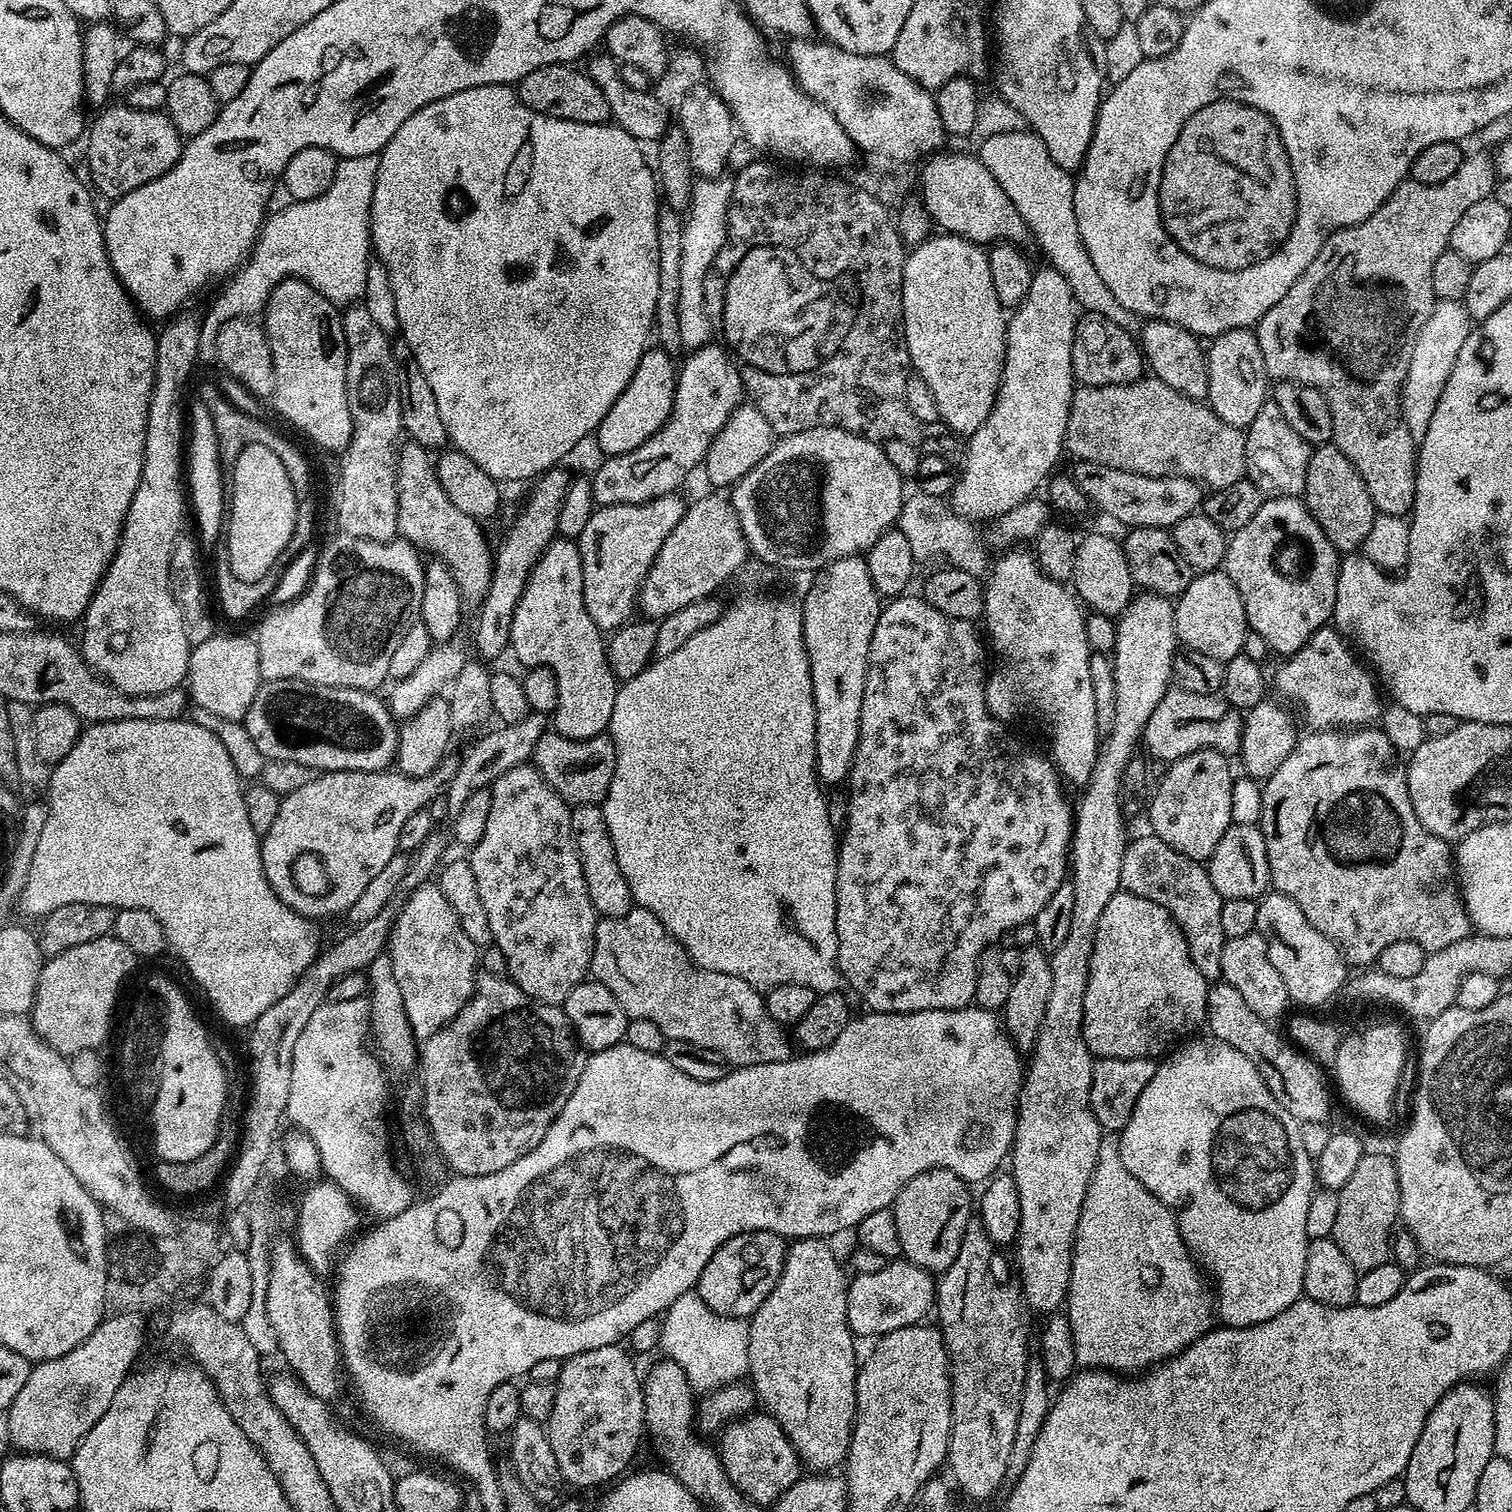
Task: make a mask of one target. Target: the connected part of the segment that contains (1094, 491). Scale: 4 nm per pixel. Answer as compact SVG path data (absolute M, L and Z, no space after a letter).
M1089 460L1073 463L1072 481L1088 500L1089 505L1101 508L1112 520L1125 524L1125 529L1156 527L1170 530L1182 518L1193 515L1202 504L1202 488L1197 481L1181 476L1147 476L1123 472Z

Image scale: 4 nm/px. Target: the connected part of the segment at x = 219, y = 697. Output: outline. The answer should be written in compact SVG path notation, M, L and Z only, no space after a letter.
M214 634L189 653L188 692L194 704L209 709L215 719L241 721L262 683L255 641L248 635Z

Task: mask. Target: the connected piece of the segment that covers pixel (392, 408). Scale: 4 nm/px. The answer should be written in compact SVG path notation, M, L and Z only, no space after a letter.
M363 302L347 305L340 321L346 338L346 398L350 406L352 437L342 453L344 461L340 464L336 520L343 535L367 540L395 540L398 536L396 457L404 432L396 369L398 361L392 353L389 333L374 323L374 317Z

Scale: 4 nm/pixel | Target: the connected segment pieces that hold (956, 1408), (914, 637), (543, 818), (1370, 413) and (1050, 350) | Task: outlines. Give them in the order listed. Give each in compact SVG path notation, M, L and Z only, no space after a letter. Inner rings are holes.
M979 1223L969 1224L960 1243L958 1258L954 1258L947 1270L939 1273L934 1301L934 1316L940 1319L938 1327L944 1335L952 1377L952 1432L948 1436L946 1464L952 1467L953 1478L972 1500L990 1499L1008 1476L1010 1450L1018 1430L1018 1410L1030 1359L1028 1340L1020 1325L1022 1296L1015 1287L1012 1289L1010 1285L1003 1284L992 1273L992 1259L996 1252L997 1245L992 1243Z
M901 594L901 595L899 595L899 596L897 596L897 597L895 597L895 598L892 598L892 599L889 599L889 600L888 600L888 601L887 601L887 603L885 603L885 604L884 604L884 605L883 605L883 607L881 607L881 610L880 610L880 617L879 617L879 618L878 618L878 622L877 622L877 623L876 623L876 625L875 625L875 626L874 626L874 634L873 634L873 635L872 635L872 641L871 641L871 642L870 642L870 654L869 654L869 655L868 655L868 669L867 669L867 670L866 670L866 686L865 686L865 687L864 687L864 693L863 693L863 694L862 694L862 714L861 714L861 715L860 715L860 729L859 729L859 730L858 730L858 746L857 746L857 747L856 747L856 753L855 753L855 754L854 754L854 758L853 758L853 759L852 759L852 769L851 769L851 770L849 770L849 771L848 771L848 778L847 778L847 781L846 781L846 789L847 789L847 788L848 788L848 817L846 817L846 818L845 818L845 820L844 820L844 832L843 832L843 828L842 828L842 835L841 835L841 836L840 836L840 837L839 837L839 840L838 840L838 851L837 851L837 854L836 854L836 937L837 937L837 938L838 938L838 944L839 944L839 946L838 946L838 960L839 960L839 962L840 962L840 975L841 975L841 977L843 977L843 979L844 979L844 980L845 980L845 981L846 981L846 984L849 984L849 986L850 986L850 987L852 987L852 988L853 988L853 990L854 990L854 991L856 991L856 992L857 992L857 994L858 994L858 995L860 995L860 996L861 996L861 998L862 998L862 999L864 999L864 1000L865 1000L865 1002L866 1002L866 1003L868 1003L868 1004L869 1004L869 1005L868 1005L868 1006L867 1006L867 1007L868 1007L868 1008L869 1008L869 1009L871 1009L871 1011L873 1011L873 1012L925 1012L925 1011L926 1011L926 1010L954 1010L954 1009L955 1009L955 1008L966 1008L966 1007L969 1007L969 1005L971 1005L971 1004L972 1004L972 1003L973 1003L973 1000L974 1000L974 997L975 997L975 994L976 994L976 966L977 966L977 964L979 964L979 962L980 962L980 955L982 955L982 954L983 954L983 953L984 953L984 950L985 950L985 948L987 948L987 947L989 947L989 945L991 945L991 944L992 944L992 943L993 943L993 942L996 942L996 939L998 939L998 938L999 938L999 936L1000 936L1000 935L1002 935L1002 934L1003 934L1003 932L1008 932L1008 931L1010 931L1010 930L1011 930L1011 928L1016 928L1016 927L1018 927L1018 926L1019 926L1019 924L1024 924L1024 923L1026 923L1026 922L1027 922L1027 920L1028 920L1028 923L1029 923L1029 922L1032 922L1032 921L1035 921L1035 919L1036 919L1036 915L1037 915L1037 914L1038 914L1038 910L1042 910L1042 906L1046 906L1046 902L1050 902L1050 898L1051 898L1051 897L1052 897L1052 895L1053 895L1053 894L1054 894L1054 890L1058 890L1058 889L1059 889L1059 888L1060 888L1060 885L1061 885L1061 884L1063 884L1063 883L1065 883L1065 880L1066 880L1066 877L1067 877L1067 876L1068 876L1068 875L1069 875L1069 872L1070 872L1070 849L1071 849L1071 846L1072 846L1072 829L1073 829L1073 827L1074 827L1074 808L1073 808L1073 805L1072 805L1072 804L1070 804L1070 805L1068 805L1068 800L1067 800L1067 798L1066 798L1066 797L1064 797L1064 788L1065 788L1065 785L1064 785L1064 784L1063 784L1063 783L1062 783L1062 777L1061 777L1061 775L1060 775L1060 773L1059 773L1059 772L1057 772L1057 770L1056 770L1056 765L1055 765L1055 764L1053 764L1053 763L1052 763L1052 761L1051 761L1051 759L1049 759L1049 757L1048 757L1048 756L1047 756L1047 755L1045 755L1045 753L1044 753L1044 756L1043 756L1043 754L1042 754L1042 753L1040 753L1040 752L1035 752L1035 750L1034 750L1034 749L1032 749L1032 748L1027 748L1027 746L1026 746L1026 745L1024 745L1024 744L1023 744L1023 742L1022 742L1022 741L1020 741L1020 740L1015 740L1015 738L1014 738L1014 737L1012 737L1012 736L1011 736L1011 734L1010 734L1010 733L1008 733L1008 732L1007 732L1007 730L1006 730L1006 729L1004 729L1004 728L1007 728L1007 727L1005 727L1005 725L1004 725L1004 724L1003 724L1003 723L1001 723L1001 721L999 721L999 720L997 720L997 719L996 719L996 717L995 717L995 716L991 716L991 715L990 715L990 713L988 713L988 707L987 707L987 706L986 706L986 702L985 702L985 701L984 701L984 682L985 682L985 679L986 679L986 667L985 667L985 668L984 668L984 648L983 648L983 646L982 646L982 645L980 645L980 640L979 640L979 638L978 638L978 637L976 637L976 632L975 632L975 630L974 630L974 629L972 629L972 628L975 628L975 627L974 627L974 624L973 624L973 621L970 621L970 620L955 620L955 619L954 619L954 618L950 618L950 617L949 617L949 616L947 616L947 615L946 615L946 614L942 614L942 610L934 610L934 606L930 606L930 605L929 605L929 604L928 604L928 603L927 603L927 602L926 602L926 601L925 601L925 600L924 600L924 599L922 599L922 598L921 598L921 597L920 597L920 596L919 596L919 595L916 595L916 596L912 596L912 595L913 595L913 594ZM936 932L956 932L956 948L955 948L955 946L954 946L954 945L952 945L952 944L940 944L940 940L939 940L939 938L938 938L938 937L936 937Z
M531 763L506 770L506 774L493 782L491 790L486 830L470 849L478 895L482 897L486 918L490 918L493 941L506 958L507 979L517 984L530 999L560 1006L570 990L583 984L589 975L598 923L570 826L572 808L544 781L540 771Z
M1472 154L1465 155L1458 170L1441 184L1404 180L1370 218L1332 233L1298 282L1294 282L1255 325L1269 377L1276 382L1293 380L1305 384L1326 398L1332 419L1332 440L1366 482L1381 516L1407 517L1416 500L1418 444L1402 418L1400 392L1410 370L1410 354L1418 330L1422 330L1436 305L1434 286L1430 286L1434 262L1438 262L1438 254L1449 251L1450 234L1454 234L1458 218L1462 218L1474 202L1489 199L1497 181L1493 161L1488 156Z
M1051 266L1037 267L1032 273L1030 290L1026 298L1007 317L1004 338L1004 371L1000 377L1000 389L996 391L996 404L990 410L986 422L967 437L962 452L962 465L955 487L950 493L950 504L968 521L995 521L1006 515L1033 494L1053 475L1060 452L1065 451L1064 435L1072 405L1074 377L1072 375L1072 343L1078 319L1078 305L1070 286L1062 274Z

